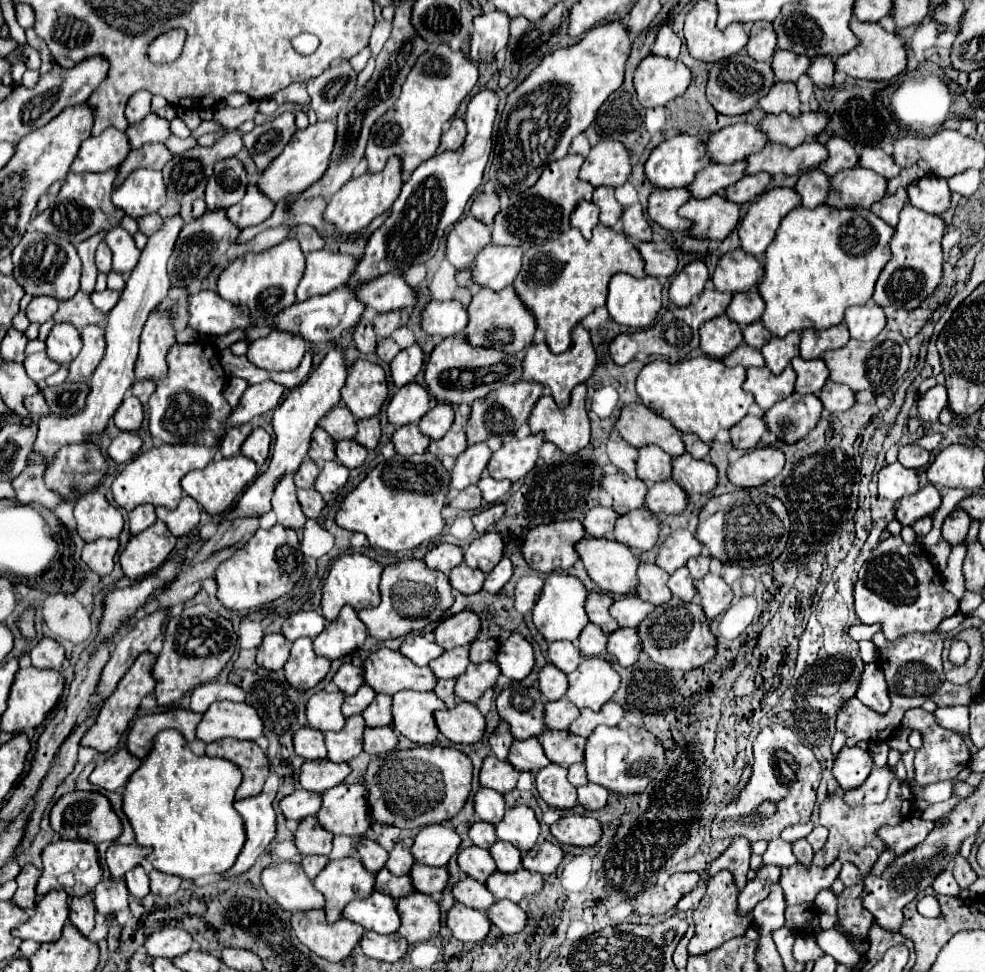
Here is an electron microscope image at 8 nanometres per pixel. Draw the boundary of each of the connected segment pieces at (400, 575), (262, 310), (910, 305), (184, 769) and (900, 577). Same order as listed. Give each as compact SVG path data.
M408 559L402 563L388 565L380 581L382 603L374 609L358 611L358 617L368 627L368 633L380 641L404 637L416 629L424 629L430 621L440 621L444 611L452 605L452 585L448 577L440 571L428 569L418 559Z
M286 239L262 253L246 253L234 259L218 277L218 295L236 305L246 305L252 319L270 319L280 309L296 303L296 287L304 275L304 253L296 239Z
M906 205L900 211L900 221L894 229L890 249L892 257L882 269L876 287L874 287L874 303L890 309L914 309L918 301L932 295L936 285L942 279L942 231L944 221L938 215L924 213L912 205Z
M162 731L152 739L152 749L148 757L142 759L142 765L128 779L122 793L122 811L128 817L136 843L150 847L152 853L146 857L154 869L178 877L196 879L204 873L224 873L228 871L244 841L244 821L234 811L234 793L242 781L242 773L234 763L226 759L214 759L208 755L196 755L188 741L176 731Z
M886 537L858 571L854 587L856 615L862 623L880 623L882 633L890 641L912 631L928 633L958 611L958 599L950 595L940 581L940 573L936 573L926 551L918 543L908 545L902 537Z

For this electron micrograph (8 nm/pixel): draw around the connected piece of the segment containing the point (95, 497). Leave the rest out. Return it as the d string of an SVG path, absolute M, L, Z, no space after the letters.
M98 489L80 495L74 505L74 519L78 523L76 531L86 543L100 537L116 539L124 527L122 513L114 505L110 505L104 493Z

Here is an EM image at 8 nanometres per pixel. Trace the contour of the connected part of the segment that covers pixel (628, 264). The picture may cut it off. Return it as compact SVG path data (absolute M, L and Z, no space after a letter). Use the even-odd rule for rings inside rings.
M596 225L590 241L586 241L578 229L570 229L550 243L528 247L524 251L522 271L512 287L524 307L534 315L538 329L546 333L550 351L564 353L572 343L570 331L588 313L606 303L608 281L620 271L632 277L644 277L644 259L640 259L638 249L624 233L614 233L610 227Z

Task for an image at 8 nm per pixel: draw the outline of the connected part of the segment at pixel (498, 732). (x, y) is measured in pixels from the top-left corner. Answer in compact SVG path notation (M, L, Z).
M500 721L494 729L494 733L490 735L490 747L494 751L494 755L502 761L506 761L508 757L508 749L512 745L512 735L510 735L510 729L508 729L508 723L506 721Z

